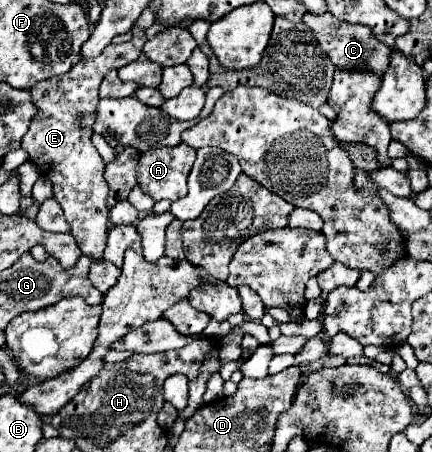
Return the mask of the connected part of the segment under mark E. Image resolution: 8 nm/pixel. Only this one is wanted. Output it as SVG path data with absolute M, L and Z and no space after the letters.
M132 27L132 39L126 43L109 44L98 57L80 59L68 73L52 79L44 79L30 89L36 115L22 139L22 149L28 151L30 161L38 167L40 175L52 183L54 197L62 205L70 233L84 255L102 259L108 235L108 183L104 179L104 161L92 145L92 127L96 121L98 87L110 69L124 67L142 55L146 41L144 29Z

